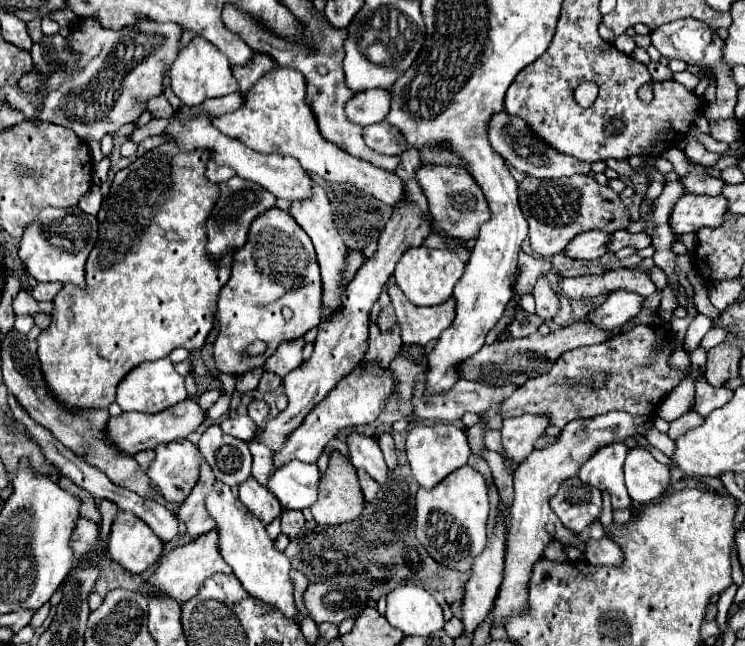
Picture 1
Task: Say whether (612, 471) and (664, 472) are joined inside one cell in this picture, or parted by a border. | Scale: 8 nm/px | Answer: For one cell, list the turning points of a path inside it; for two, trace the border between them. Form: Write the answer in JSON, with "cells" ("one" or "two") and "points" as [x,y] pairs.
{"cells":"two","points":[[629,449],[625,458],[623,472],[625,486],[634,506]]}

